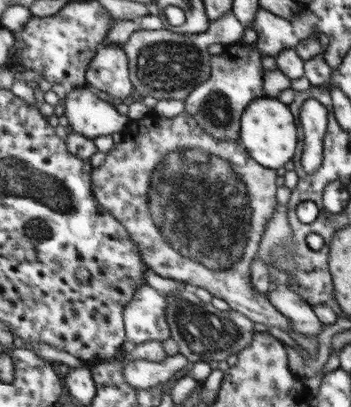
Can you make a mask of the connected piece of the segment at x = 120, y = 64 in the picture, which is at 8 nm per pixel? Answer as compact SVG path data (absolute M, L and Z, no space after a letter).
M110 44L98 50L89 66L88 84L109 94L114 102L128 98L134 90L129 77L129 60L120 45Z

